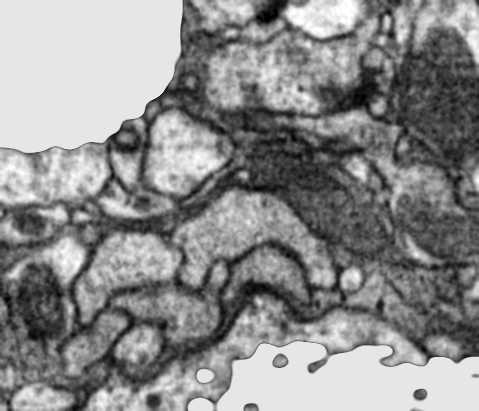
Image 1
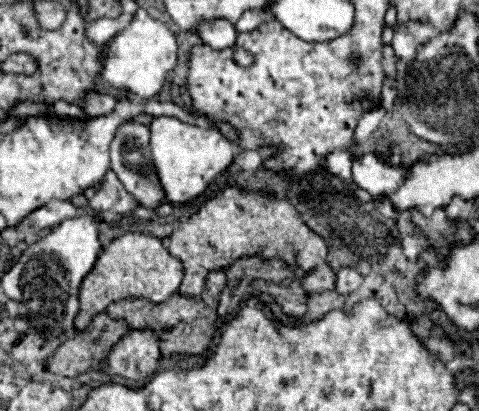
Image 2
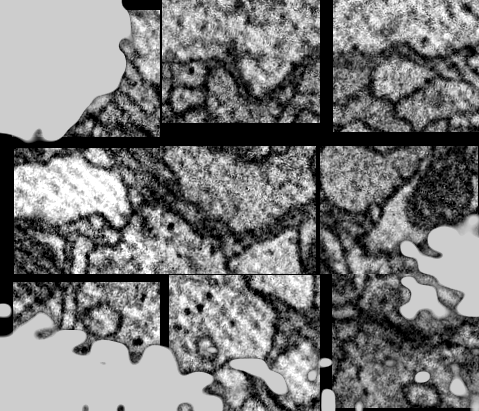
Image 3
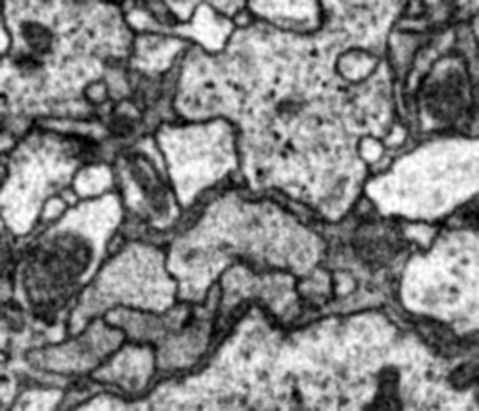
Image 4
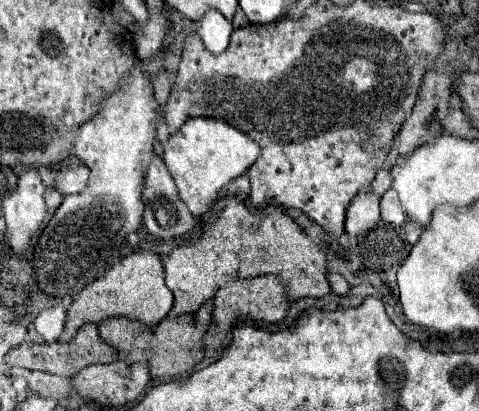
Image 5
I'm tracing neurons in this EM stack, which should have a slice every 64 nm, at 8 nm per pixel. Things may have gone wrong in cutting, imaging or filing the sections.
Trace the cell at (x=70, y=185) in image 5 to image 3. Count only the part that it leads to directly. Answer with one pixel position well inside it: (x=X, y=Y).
(x=365, y=269)

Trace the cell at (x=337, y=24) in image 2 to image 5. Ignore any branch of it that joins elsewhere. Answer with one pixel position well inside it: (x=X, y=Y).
(x=262, y=5)

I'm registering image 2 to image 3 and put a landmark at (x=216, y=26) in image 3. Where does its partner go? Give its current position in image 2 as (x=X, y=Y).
(x=307, y=359)

